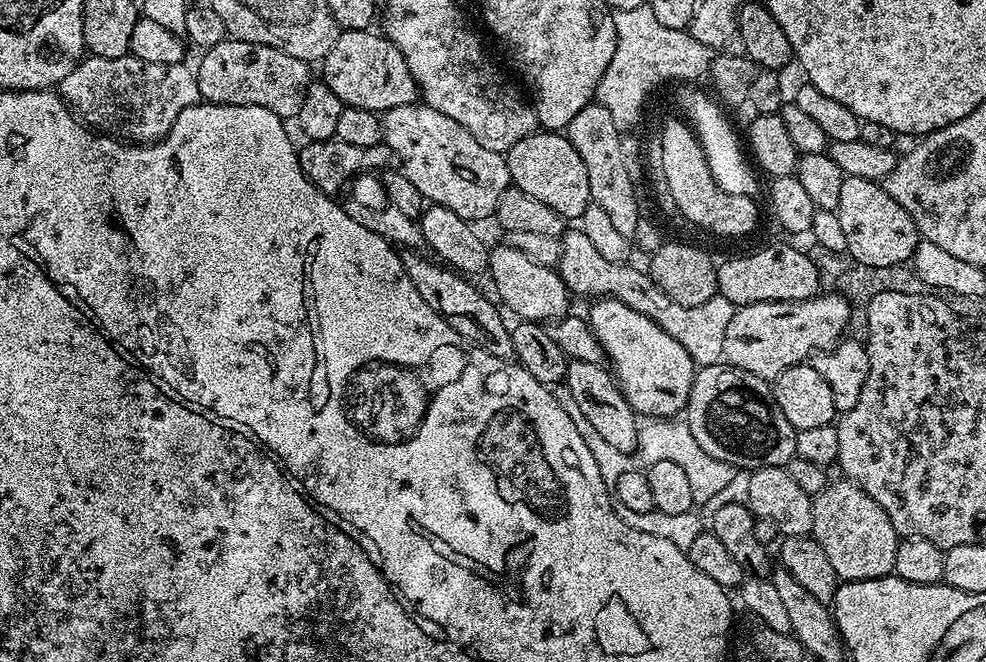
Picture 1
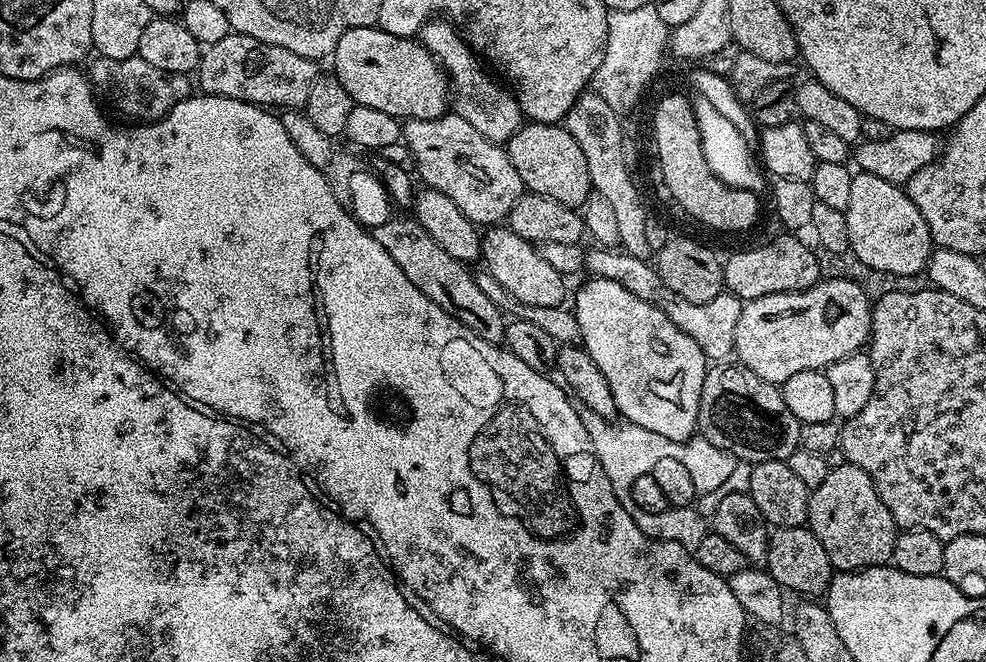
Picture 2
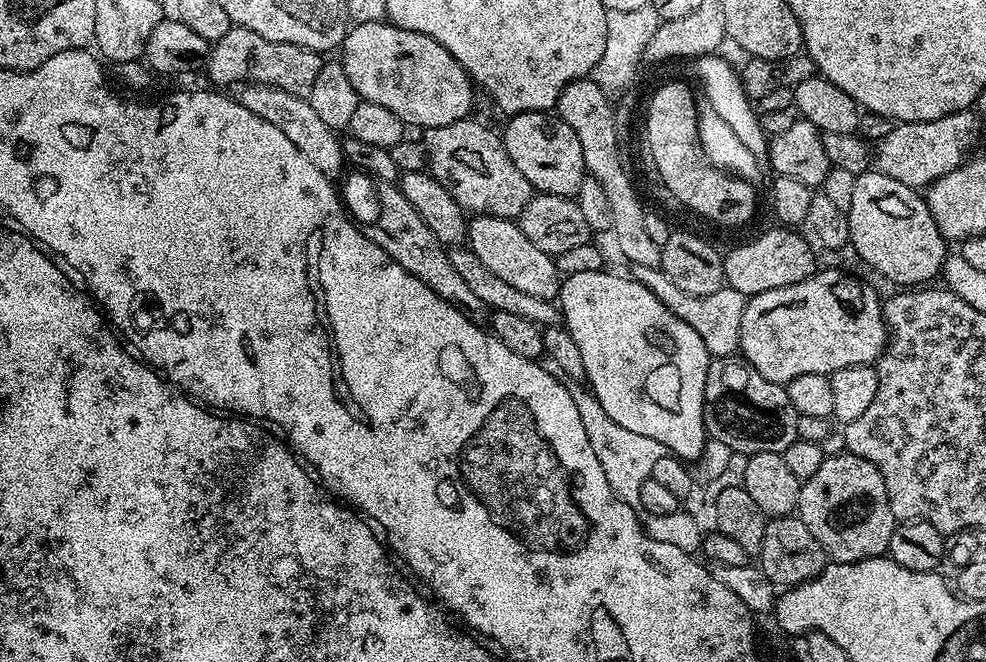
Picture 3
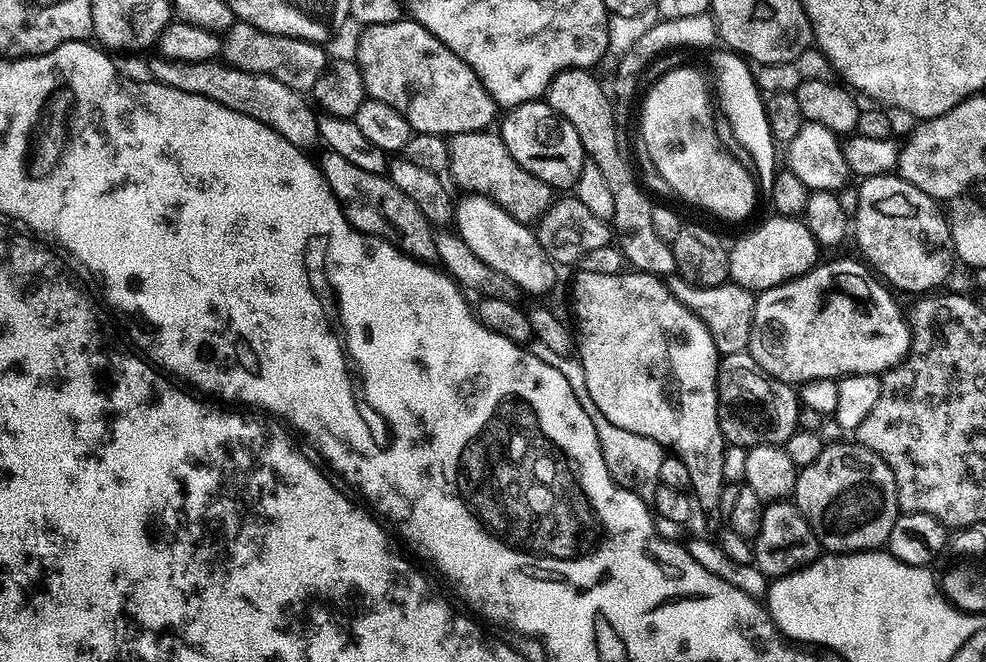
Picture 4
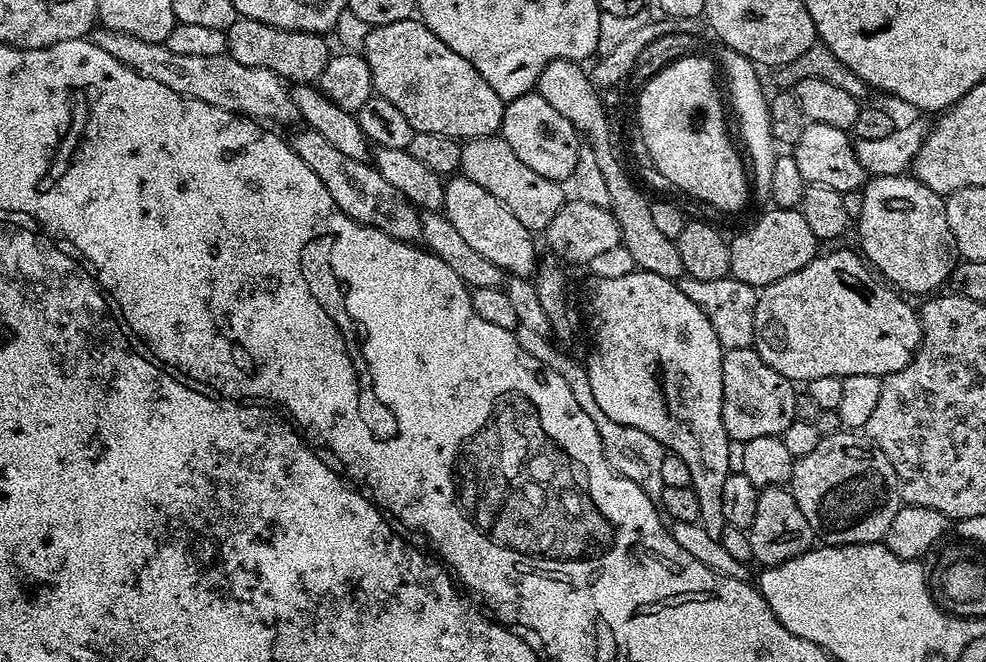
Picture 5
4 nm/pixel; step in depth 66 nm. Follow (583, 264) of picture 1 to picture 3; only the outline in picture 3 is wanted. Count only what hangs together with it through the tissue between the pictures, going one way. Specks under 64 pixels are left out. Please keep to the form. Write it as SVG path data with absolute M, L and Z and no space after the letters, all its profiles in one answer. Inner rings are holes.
M635 266L634 279L642 282L642 286L649 288L658 298L658 302L662 302L662 306L666 306L666 310L678 314L678 318L682 318L682 322L686 322L692 329L698 330L698 334L706 342L709 357L732 358L740 352L742 314L746 303L746 298L741 292L725 286L714 294L705 296L686 294L686 290L678 290L678 286L674 286L674 282L670 282L670 278L666 278L666 274L661 268L651 268L650 266Z

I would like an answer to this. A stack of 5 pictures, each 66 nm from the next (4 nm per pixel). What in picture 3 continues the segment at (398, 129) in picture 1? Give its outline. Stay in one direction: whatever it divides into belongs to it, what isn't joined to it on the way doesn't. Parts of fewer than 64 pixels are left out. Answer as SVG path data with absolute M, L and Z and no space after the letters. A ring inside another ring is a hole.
M476 118L459 120L450 126L438 126L423 133L422 145L427 152L427 171L431 172L463 208L465 213L497 216L503 220L516 220L532 200L534 190L522 173L510 162L499 131L491 132Z

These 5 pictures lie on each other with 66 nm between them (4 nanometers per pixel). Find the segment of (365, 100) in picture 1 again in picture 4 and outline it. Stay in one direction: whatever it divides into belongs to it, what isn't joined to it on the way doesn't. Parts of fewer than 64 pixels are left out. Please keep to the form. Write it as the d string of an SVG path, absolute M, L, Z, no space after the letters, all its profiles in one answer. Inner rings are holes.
M401 18L389 24L367 25L361 31L355 61L360 68L365 93L371 99L386 102L386 106L394 106L394 110L410 122L413 133L451 138L467 132L485 131L491 125L488 123L497 119L498 105L490 98L474 70L470 70L454 50L434 38L434 34L426 31L417 20Z

